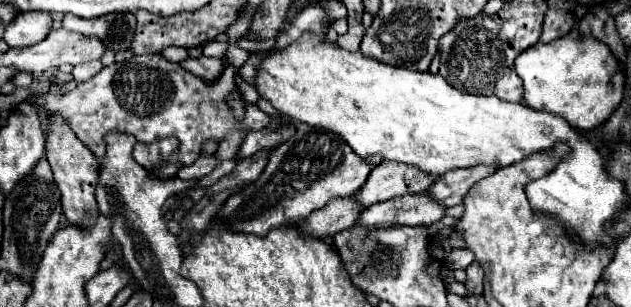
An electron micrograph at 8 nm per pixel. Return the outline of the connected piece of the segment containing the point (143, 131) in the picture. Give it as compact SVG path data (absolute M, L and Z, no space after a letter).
M141 55L141 63L139 65L135 65L135 63L119 63L119 61L115 61L113 65L109 65L109 67L103 67L95 77L91 77L91 79L87 79L87 81L83 81L83 83L77 83L77 87L73 89L73 91L69 91L69 93L65 93L65 95L51 95L51 93L39 93L39 95L35 95L35 101L37 103L41 103L51 115L61 115L67 123L69 123L69 127L73 129L73 133L93 151L93 155L95 155L99 164L101 164L102 159L105 155L106 144L104 141L105 135L109 133L109 131L119 131L119 133L129 133L129 135L133 135L137 141L141 141L141 143L153 143L153 141L157 141L157 139L163 139L163 137L177 137L179 139L179 143L181 143L181 149L179 149L179 153L175 153L175 161L181 161L183 165L191 165L197 157L199 157L199 153L201 153L201 145L205 143L205 141L209 141L209 139L213 139L213 141L223 141L223 137L229 133L229 131L259 131L263 129L263 127L267 127L267 121L269 121L269 115L261 111L257 105L247 104L245 103L245 116L242 121L237 121L237 117L233 115L233 109L229 107L229 103L227 103L227 95L231 95L231 91L238 91L237 83L235 83L235 77L237 77L237 69L233 67L233 65L227 65L227 69L215 79L215 81L205 81L205 79L201 79L201 77L197 77L197 75L193 75L193 73L189 73L189 71L185 71L183 67L179 67L177 63L171 63L171 61L167 61L163 55Z

